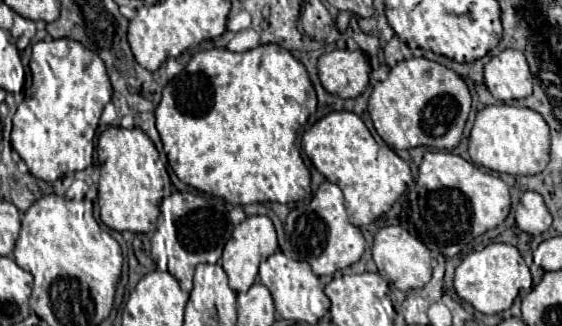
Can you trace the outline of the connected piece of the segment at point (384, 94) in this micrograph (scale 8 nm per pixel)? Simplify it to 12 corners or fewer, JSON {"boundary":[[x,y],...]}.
{"boundary":[[425,57],[399,61],[369,97],[393,149],[455,149],[465,81]]}

